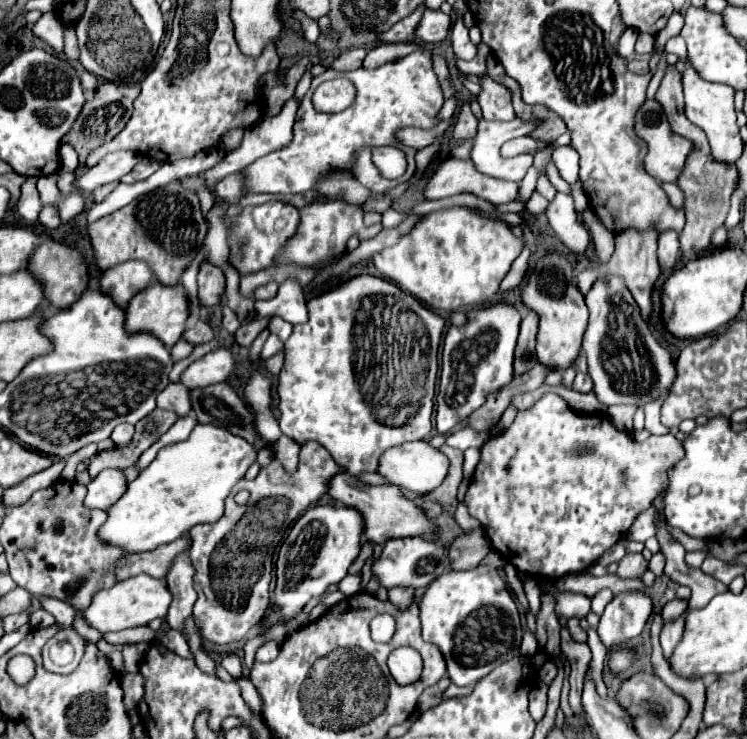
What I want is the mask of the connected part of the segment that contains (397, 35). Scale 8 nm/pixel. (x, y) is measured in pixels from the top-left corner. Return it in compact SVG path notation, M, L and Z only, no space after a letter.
M422 3L420 9L416 9L412 15L408 15L404 21L398 21L392 29L388 29L386 33L380 35L382 41L386 43L398 43L398 41L412 41L414 39L414 31L416 31L416 25L420 23L420 17L424 13L426 5Z

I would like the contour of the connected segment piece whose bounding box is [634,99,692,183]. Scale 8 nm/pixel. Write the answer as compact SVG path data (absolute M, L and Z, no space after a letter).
M646 99L644 105L638 109L636 113L636 123L634 123L634 133L646 143L648 147L648 153L644 157L644 169L648 175L652 175L654 179L658 181L670 181L670 183L676 183L684 163L686 163L686 157L690 155L692 151L692 143L686 141L684 137L678 137L676 133L672 133L670 125L668 125L668 119L662 111L662 105L656 101L656 99Z

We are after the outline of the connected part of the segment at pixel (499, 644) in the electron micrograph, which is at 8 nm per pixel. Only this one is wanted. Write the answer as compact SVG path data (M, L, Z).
M487 556L472 571L440 575L418 601L422 637L444 653L448 677L454 685L474 685L492 669L520 653L522 627L516 603L506 581L498 569L489 565Z

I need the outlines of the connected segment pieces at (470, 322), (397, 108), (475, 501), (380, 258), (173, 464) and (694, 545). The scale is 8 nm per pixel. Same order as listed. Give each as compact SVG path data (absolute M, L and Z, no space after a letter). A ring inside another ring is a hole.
M498 301L492 307L468 311L464 325L448 327L442 343L442 369L436 393L436 431L440 435L456 429L460 421L482 407L486 395L498 391L512 381L514 347L520 321L522 313L514 305Z
M426 49L414 51L406 57L400 57L396 61L388 61L376 69L354 69L354 71L334 71L326 69L322 75L312 79L312 85L298 107L296 113L296 123L294 123L294 139L282 147L276 149L248 167L244 167L240 173L244 177L246 191L250 193L270 193L270 195L286 195L286 193L304 193L310 191L322 175L326 175L332 167L342 167L348 169L354 179L358 179L366 189L372 193L388 193L396 185L408 181L414 175L416 163L414 155L416 149L404 147L396 141L394 133L400 127L420 127L420 129L430 129L438 125L436 113L440 111L444 103L438 79L432 71L432 55ZM328 79L352 79L356 85L356 101L340 111L340 113L318 113L312 105L312 93L314 89ZM382 145L394 145L400 151L404 151L408 159L406 173L398 177L396 181L388 181L380 175L376 165L372 163L372 147L382 147ZM358 149L358 157L354 157L354 151Z
M546 393L540 401L534 403L534 407L530 407L528 411L520 411L516 415L514 423L506 431L502 431L500 435L488 439L484 443L484 447L482 447L482 459L480 459L480 463L478 463L472 479L470 479L470 487L468 487L468 493L464 497L464 503L468 505L470 515L482 523L482 529L490 537L492 547L498 553L502 553L502 557L508 563L512 563L518 571L536 575L538 579L560 579L566 573L580 573L580 571L590 569L604 555L604 551L608 551L618 541L622 541L628 535L628 529L630 529L632 521L636 519L636 515L640 511L648 509L652 505L652 501L662 491L666 491L666 487L668 487L668 471L674 469L678 465L678 461L682 461L682 457L684 457L684 447L682 447L682 443L672 433L666 433L666 435L650 435L646 441L638 443L638 441L634 441L634 437L630 433L618 431L606 415L602 415L602 417L600 415L598 417L580 415L580 413L572 411L562 397L558 397L554 393Z
M454 206L426 214L394 247L372 257L380 277L390 279L406 293L424 301L428 307L478 309L492 305L498 297L500 281L522 253L524 241L506 223L480 217L467 206Z
M196 425L186 441L168 445L158 451L156 459L132 481L128 483L126 493L108 509L108 519L98 529L100 541L120 547L126 553L142 553L152 551L158 545L170 543L176 537L182 537L198 523L218 521L222 515L222 505L232 487L244 477L248 467L256 461L256 449L238 435L232 435L228 429L208 425Z
M672 529L672 535L674 535L682 545L684 545L686 551L698 551L698 549L708 551L706 545L704 545L704 541L694 541L692 537L684 537L684 533L680 533L680 529Z

